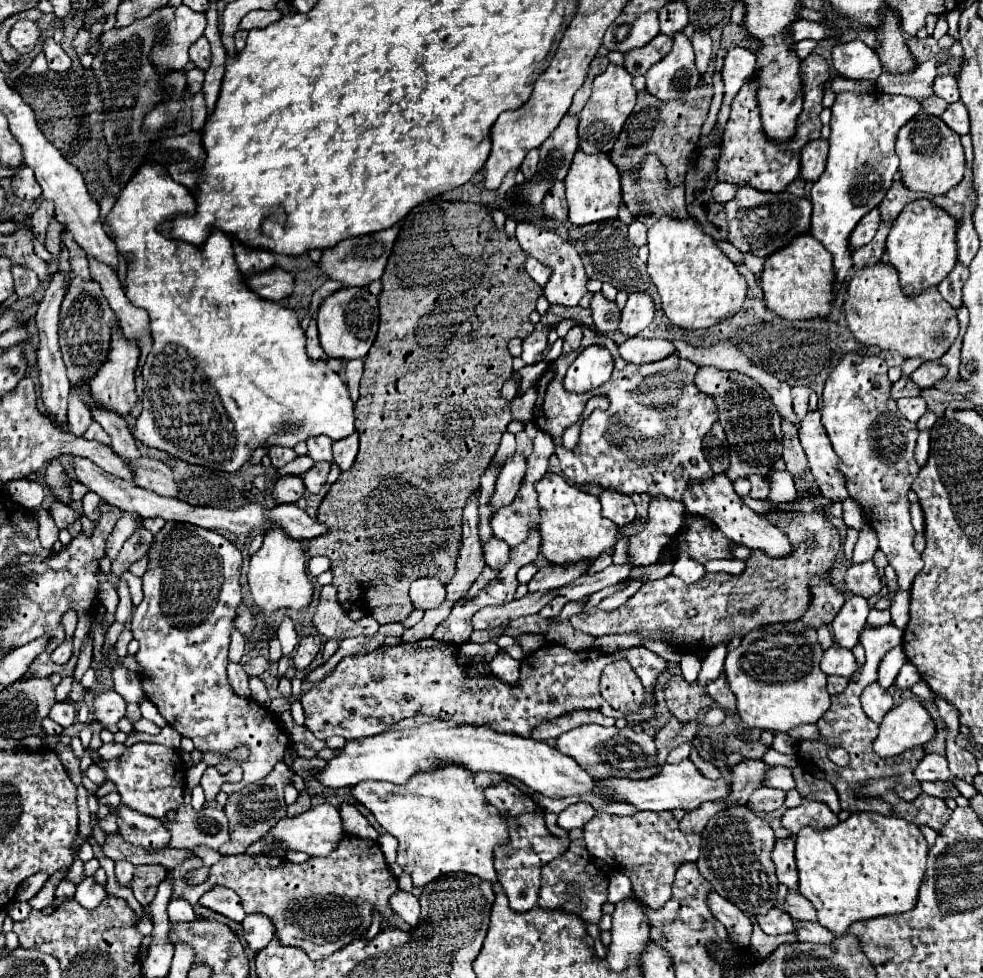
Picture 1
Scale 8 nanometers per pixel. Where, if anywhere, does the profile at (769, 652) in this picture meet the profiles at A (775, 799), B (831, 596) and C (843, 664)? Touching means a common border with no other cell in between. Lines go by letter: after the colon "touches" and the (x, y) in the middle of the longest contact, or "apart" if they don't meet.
A: apart
B: touches (807, 624)
C: touches (820, 665)

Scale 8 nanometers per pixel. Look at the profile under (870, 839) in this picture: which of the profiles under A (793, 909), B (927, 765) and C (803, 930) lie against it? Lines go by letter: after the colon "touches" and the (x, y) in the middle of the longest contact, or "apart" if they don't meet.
A: touches (809, 901)
B: apart
C: touches (826, 928)

